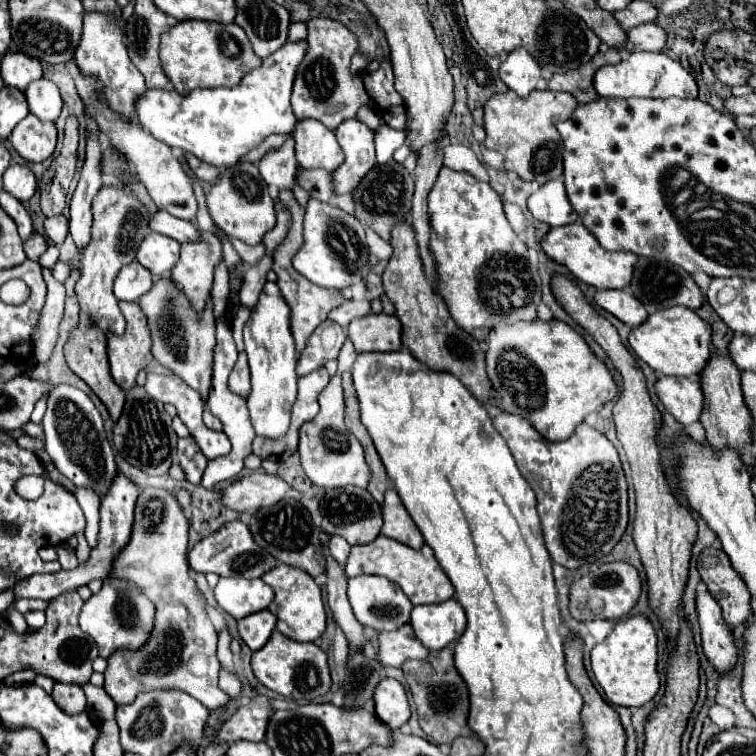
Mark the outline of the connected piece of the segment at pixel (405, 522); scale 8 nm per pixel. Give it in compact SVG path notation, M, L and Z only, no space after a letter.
M395 489L385 491L381 509L383 509L383 529L381 529L383 535L389 535L391 539L407 543L415 549L419 549L423 545L423 535L417 529L417 525L413 523L413 519L409 517L409 513L403 507Z

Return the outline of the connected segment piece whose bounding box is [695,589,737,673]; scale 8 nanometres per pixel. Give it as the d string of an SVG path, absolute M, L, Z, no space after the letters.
M699 589L695 597L695 609L701 627L703 653L711 661L717 673L727 673L737 661L737 647L731 629L723 623L721 607L707 589Z

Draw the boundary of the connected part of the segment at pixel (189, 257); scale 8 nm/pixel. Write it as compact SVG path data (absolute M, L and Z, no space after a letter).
M205 233L203 239L207 239L207 243L183 243L181 259L171 271L171 281L181 289L197 313L207 305L213 287L213 271L223 259L217 237Z

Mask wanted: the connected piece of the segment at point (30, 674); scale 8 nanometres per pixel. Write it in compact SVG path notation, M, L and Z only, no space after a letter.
M17 671L17 673L9 675L9 677L5 679L5 683L7 683L7 685L23 685L23 683L33 683L35 675L37 675L35 671Z

